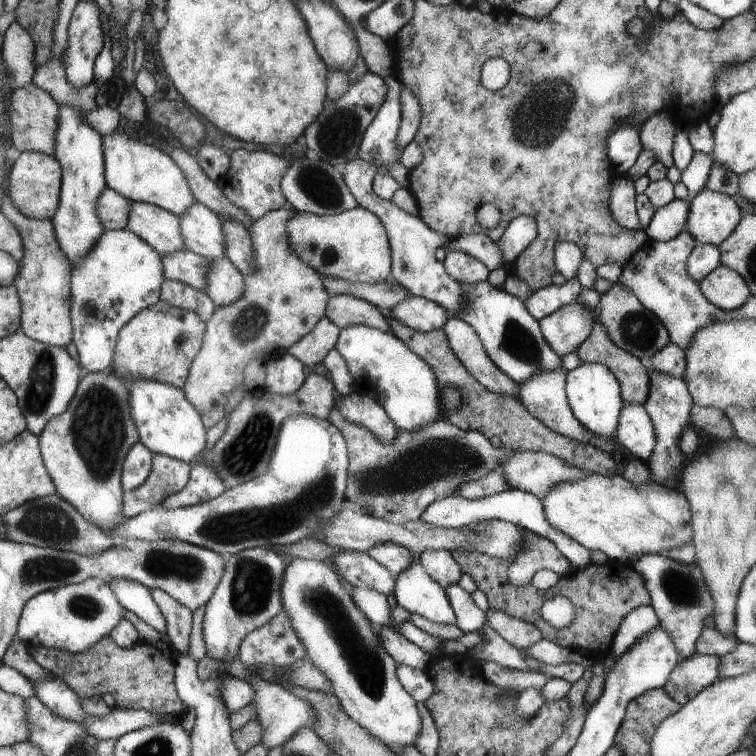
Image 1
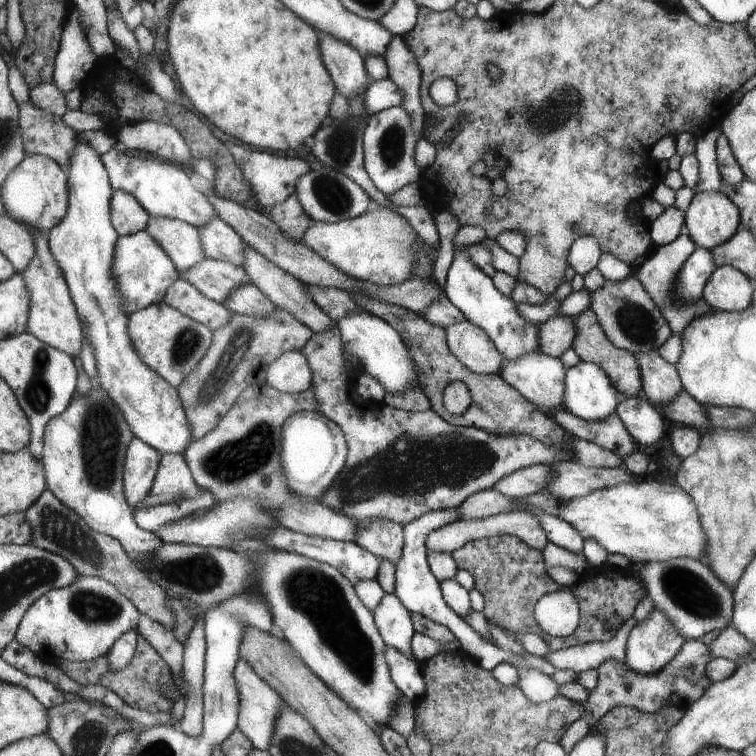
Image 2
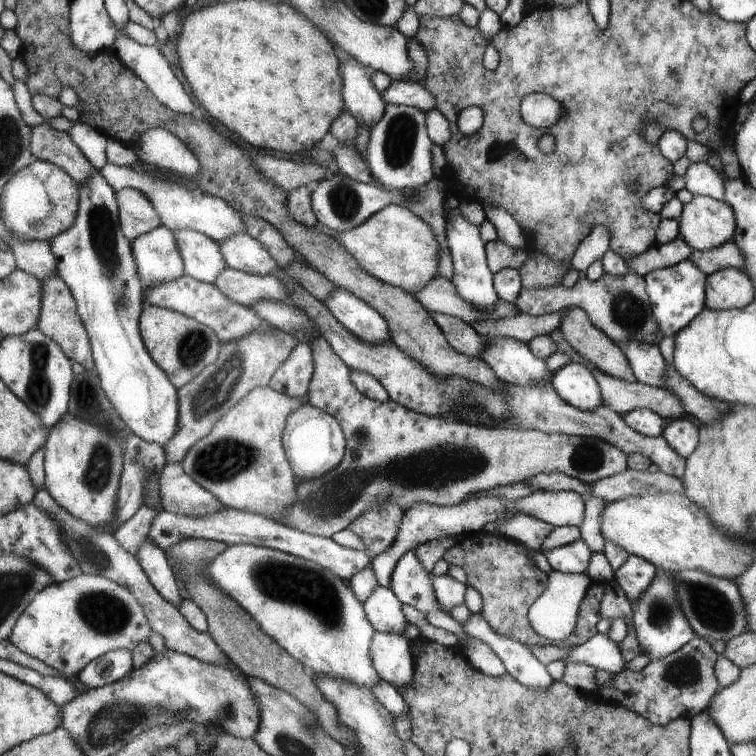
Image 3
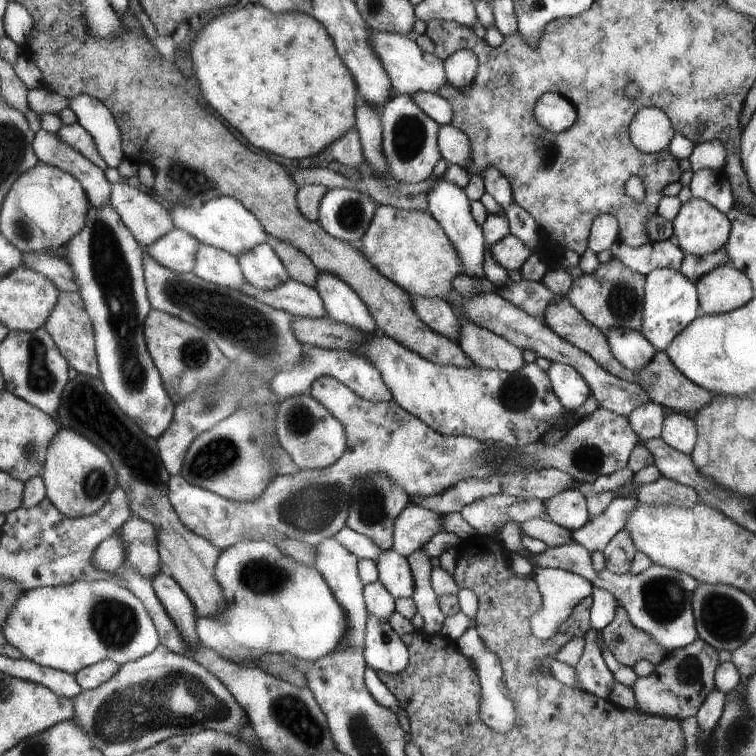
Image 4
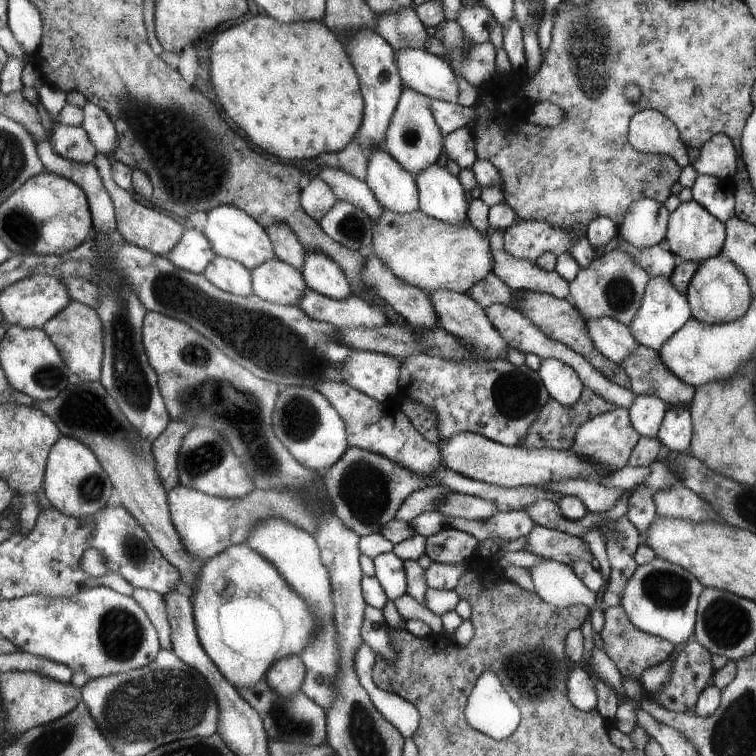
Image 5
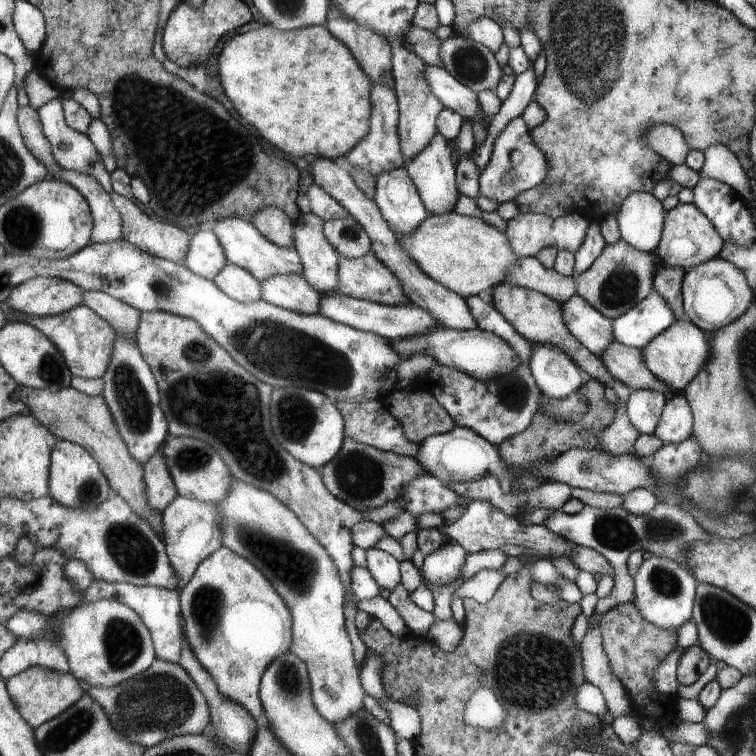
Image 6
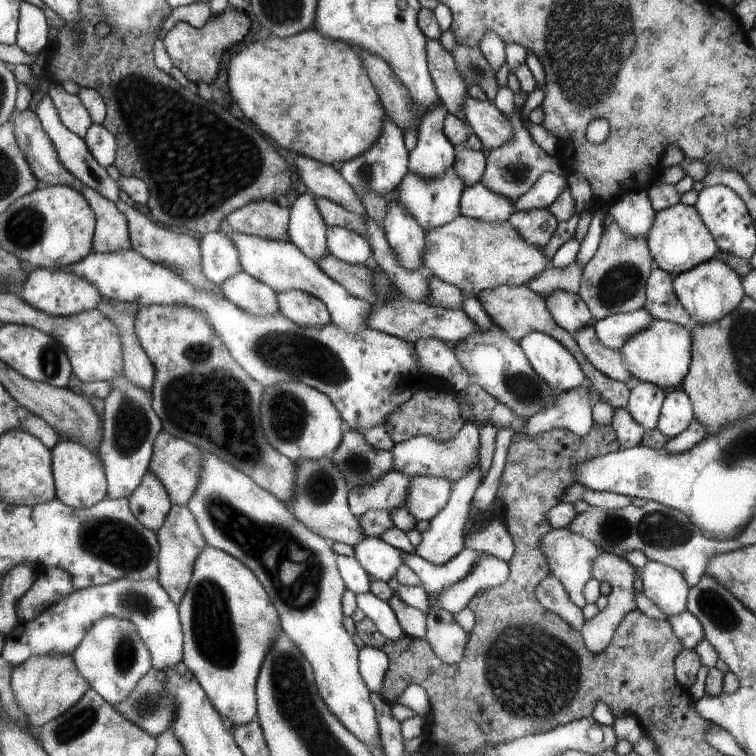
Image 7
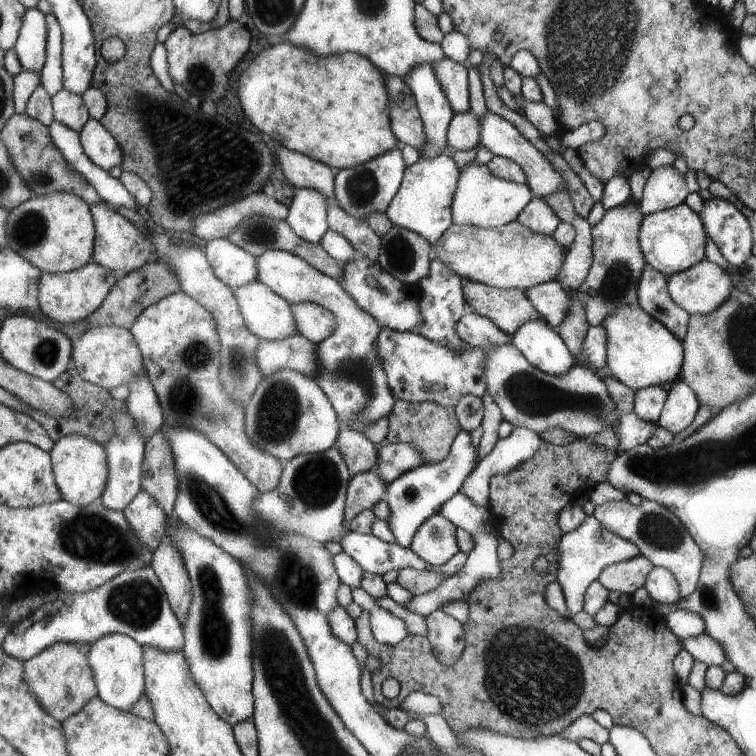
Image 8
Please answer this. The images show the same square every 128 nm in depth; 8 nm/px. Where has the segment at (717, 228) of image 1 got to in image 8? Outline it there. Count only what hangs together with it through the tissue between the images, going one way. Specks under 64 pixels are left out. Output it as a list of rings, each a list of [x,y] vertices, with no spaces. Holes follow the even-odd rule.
[[[684,202],[677,206],[646,214],[640,224],[639,241],[644,261],[666,277],[681,272],[705,258],[703,221]]]

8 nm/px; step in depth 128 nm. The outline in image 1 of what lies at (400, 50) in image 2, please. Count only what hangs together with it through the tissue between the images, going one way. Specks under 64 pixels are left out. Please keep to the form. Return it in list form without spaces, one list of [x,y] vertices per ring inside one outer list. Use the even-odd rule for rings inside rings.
[[[400,83],[398,101],[400,102],[401,118],[400,128],[397,132],[398,152],[401,152],[406,144],[414,140],[415,132],[417,132],[420,121],[420,104],[408,86]]]

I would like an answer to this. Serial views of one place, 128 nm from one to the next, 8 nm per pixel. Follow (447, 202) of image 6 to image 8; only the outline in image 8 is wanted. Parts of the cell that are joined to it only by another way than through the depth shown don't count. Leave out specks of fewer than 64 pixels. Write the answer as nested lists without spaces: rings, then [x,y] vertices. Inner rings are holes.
[[[423,61],[416,64],[400,79],[411,89],[424,127],[425,140],[422,148],[419,150],[420,157],[428,159],[443,152],[451,153],[447,146],[447,128],[448,123],[451,122],[453,118],[454,110],[445,92],[442,91],[440,82],[434,75],[432,61]]]

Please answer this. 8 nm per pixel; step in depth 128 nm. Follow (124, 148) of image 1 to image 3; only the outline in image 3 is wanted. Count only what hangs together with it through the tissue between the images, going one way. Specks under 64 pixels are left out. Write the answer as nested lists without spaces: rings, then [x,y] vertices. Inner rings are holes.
[[[107,163],[101,170],[103,176],[112,184],[112,187],[119,190],[129,187],[141,191],[153,204],[160,216],[161,225],[170,229],[187,229],[195,231],[211,240],[222,241],[229,239],[237,233],[245,233],[246,226],[240,217],[239,210],[232,207],[226,200],[208,194],[191,194],[187,192],[181,182],[169,182],[165,178],[157,178],[151,172],[135,172],[130,168]]]

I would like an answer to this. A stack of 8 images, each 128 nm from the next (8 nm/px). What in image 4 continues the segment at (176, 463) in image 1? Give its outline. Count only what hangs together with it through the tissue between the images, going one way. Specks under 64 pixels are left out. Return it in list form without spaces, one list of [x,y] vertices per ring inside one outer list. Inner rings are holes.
[[[327,375],[317,377],[308,393],[337,420],[341,420],[345,428],[349,428],[349,452],[344,452],[328,467],[300,469],[293,475],[277,475],[258,497],[245,502],[225,499],[190,485],[180,474],[170,476],[167,482],[168,499],[185,528],[220,551],[242,540],[273,544],[290,538],[301,539],[315,546],[345,526],[350,482],[356,476],[384,472],[408,494],[409,499],[415,495],[442,493],[457,481],[465,479],[548,468],[569,473],[577,482],[592,483],[599,475],[625,467],[639,438],[628,417],[599,406],[591,415],[567,429],[565,436],[550,447],[539,441],[524,447],[507,447],[498,443],[490,443],[489,446],[487,442],[482,443],[465,435],[445,436],[435,432],[395,401],[374,403],[362,399],[341,381]]]

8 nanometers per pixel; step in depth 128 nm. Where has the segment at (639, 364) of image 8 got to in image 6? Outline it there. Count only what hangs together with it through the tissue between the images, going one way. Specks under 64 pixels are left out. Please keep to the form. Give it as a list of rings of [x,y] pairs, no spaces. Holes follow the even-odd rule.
[[[675,319],[659,335],[655,335],[644,347],[641,347],[645,368],[659,378],[664,385],[676,392],[682,392],[696,372],[704,367],[710,355],[711,341],[697,325],[683,319]]]

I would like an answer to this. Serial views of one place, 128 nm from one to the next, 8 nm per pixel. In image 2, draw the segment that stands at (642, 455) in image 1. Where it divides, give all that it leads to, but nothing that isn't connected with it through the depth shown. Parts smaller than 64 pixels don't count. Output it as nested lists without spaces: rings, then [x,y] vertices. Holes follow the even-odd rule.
[[[641,396],[620,397],[617,418],[624,425],[633,444],[647,448],[663,436],[663,417]]]

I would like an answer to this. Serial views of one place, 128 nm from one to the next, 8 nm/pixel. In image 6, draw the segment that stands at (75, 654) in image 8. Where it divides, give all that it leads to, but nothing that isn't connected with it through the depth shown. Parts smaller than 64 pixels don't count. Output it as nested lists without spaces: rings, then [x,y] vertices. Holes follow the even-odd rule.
[[[32,666],[8,678],[8,691],[20,713],[34,728],[39,728],[47,721],[57,718],[62,712],[71,708],[86,693],[87,686],[72,672],[59,673],[42,666]]]

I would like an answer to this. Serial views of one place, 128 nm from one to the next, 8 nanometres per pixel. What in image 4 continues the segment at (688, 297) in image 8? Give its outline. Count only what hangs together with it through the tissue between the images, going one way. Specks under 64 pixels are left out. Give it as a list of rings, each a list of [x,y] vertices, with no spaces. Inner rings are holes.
[[[728,263],[706,272],[695,282],[698,308],[705,315],[721,315],[743,307],[755,295],[752,283],[740,269]]]

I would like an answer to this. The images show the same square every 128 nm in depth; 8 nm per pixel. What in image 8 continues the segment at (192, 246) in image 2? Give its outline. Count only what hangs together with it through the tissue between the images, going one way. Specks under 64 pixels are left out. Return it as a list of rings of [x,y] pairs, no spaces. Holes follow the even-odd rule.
[[[259,280],[237,287],[233,292],[246,327],[256,337],[280,341],[299,332],[289,302]]]

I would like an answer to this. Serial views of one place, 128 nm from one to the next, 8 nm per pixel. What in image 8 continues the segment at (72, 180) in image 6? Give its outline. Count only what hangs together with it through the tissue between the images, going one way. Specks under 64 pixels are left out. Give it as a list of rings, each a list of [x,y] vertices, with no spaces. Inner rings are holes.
[[[107,202],[94,205],[92,213],[96,224],[96,248],[93,253],[93,262],[122,275],[129,270],[138,269],[143,263],[156,260],[155,247],[142,230],[113,210]]]

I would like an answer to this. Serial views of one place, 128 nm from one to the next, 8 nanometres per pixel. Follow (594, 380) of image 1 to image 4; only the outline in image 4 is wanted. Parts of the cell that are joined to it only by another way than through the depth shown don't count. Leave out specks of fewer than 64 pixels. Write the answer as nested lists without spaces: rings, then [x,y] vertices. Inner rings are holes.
[[[551,363],[547,367],[546,376],[563,409],[576,409],[590,396],[584,377],[571,365]]]

